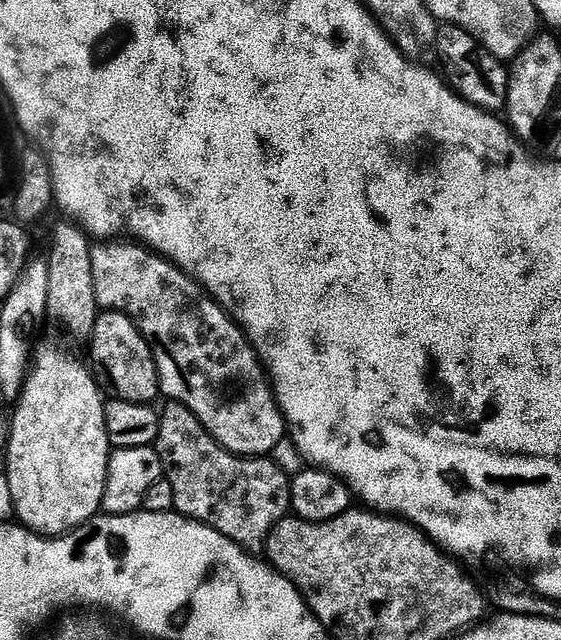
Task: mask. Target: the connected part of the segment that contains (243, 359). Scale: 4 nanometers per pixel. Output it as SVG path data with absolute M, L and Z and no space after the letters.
M101 241L96 244L91 253L91 273L95 277L95 297L97 298L97 306L101 309L110 311L123 311L126 315L133 318L134 323L141 330L145 340L149 342L149 346L153 348L153 356L157 362L158 377L160 379L160 394L162 396L170 395L168 398L175 403L183 404L187 409L191 409L191 413L195 413L195 417L199 417L199 421L209 430L211 437L215 437L215 441L219 441L229 451L235 455L242 457L265 457L273 451L281 443L281 438L285 435L285 427L287 428L287 420L285 414L281 412L281 407L277 404L277 397L271 382L271 376L262 360L259 358L259 352L253 346L248 335L245 334L240 323L197 282L193 276L187 274L176 263L160 256L156 251L142 245L137 241L128 241L129 243L113 243L117 241Z

